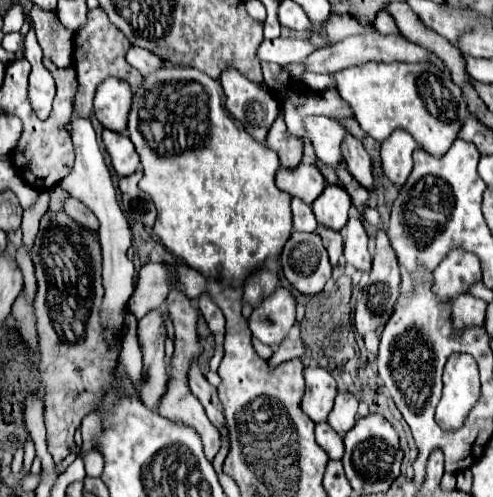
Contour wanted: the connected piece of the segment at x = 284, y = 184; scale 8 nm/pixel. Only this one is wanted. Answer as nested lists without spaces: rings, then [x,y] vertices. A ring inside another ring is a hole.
[[[299,164],[289,170],[279,170],[275,184],[279,190],[311,204],[325,188],[325,178],[313,164]]]

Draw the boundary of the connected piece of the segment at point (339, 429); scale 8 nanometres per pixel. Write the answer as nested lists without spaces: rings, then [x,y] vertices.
[[[339,392],[335,398],[335,406],[327,418],[327,424],[339,434],[345,436],[355,426],[359,400],[351,392]]]

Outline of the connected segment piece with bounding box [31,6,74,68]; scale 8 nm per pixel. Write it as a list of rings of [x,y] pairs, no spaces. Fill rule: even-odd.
[[[33,6],[31,10],[31,22],[37,32],[37,40],[39,40],[43,56],[48,57],[60,68],[69,66],[74,53],[71,32],[67,28],[61,28],[57,30],[57,34],[53,34],[53,30],[49,30],[49,14],[45,14],[43,10],[37,10],[37,6]]]

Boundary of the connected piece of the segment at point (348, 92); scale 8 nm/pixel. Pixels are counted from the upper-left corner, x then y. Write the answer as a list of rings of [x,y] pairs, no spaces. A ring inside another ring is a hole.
[[[367,62],[333,74],[337,92],[351,106],[361,128],[375,140],[383,142],[393,130],[407,130],[417,144],[433,156],[445,154],[469,110],[459,86],[453,86],[449,74],[433,64],[403,64],[403,62]]]

